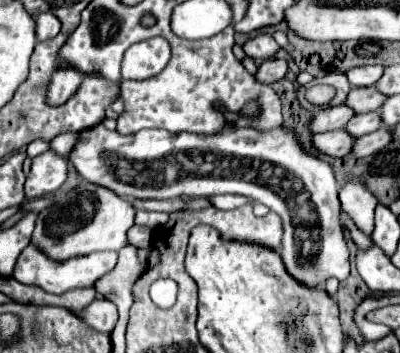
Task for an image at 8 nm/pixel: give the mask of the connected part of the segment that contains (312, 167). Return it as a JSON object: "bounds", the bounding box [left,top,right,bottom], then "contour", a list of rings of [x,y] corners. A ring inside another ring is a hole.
{"bounds":[67,122,349,288],"contour":[[[101,122],[85,128],[79,132],[79,140],[75,144],[75,148],[71,150],[71,154],[67,156],[67,160],[75,166],[77,174],[83,176],[83,180],[97,184],[101,180],[103,188],[113,190],[115,194],[127,198],[127,200],[135,200],[135,198],[155,198],[155,200],[169,200],[169,198],[177,198],[181,194],[189,194],[189,196],[213,196],[213,194],[241,194],[247,196],[253,202],[261,202],[267,208],[271,208],[273,212],[277,212],[283,220],[283,240],[281,240],[281,260],[285,264],[285,270],[301,284],[309,286],[309,288],[317,288],[317,286],[325,286],[327,278],[337,278],[339,282],[345,280],[349,276],[349,248],[343,236],[343,224],[339,220],[339,198],[337,198],[337,182],[333,176],[333,170],[327,162],[323,162],[321,158],[317,158],[315,154],[305,152],[295,134],[283,126],[279,126],[277,130],[259,134],[257,130],[249,130],[249,128],[235,128],[231,124],[225,126],[225,130],[217,136],[193,136],[193,134],[169,134],[165,130],[141,130],[129,136],[121,136],[117,130],[107,130]],[[293,176],[297,180],[301,180],[305,192],[309,194],[309,200],[319,216],[319,252],[317,256],[303,258],[299,254],[299,242],[295,240],[295,224],[289,216],[289,206],[285,202],[285,178]]]}

